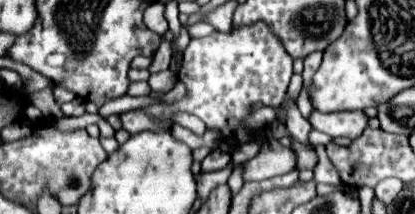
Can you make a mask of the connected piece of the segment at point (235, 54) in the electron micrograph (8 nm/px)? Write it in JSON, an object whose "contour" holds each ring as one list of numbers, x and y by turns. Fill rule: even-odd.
{"contour":[[253,23,253,25,241,25,241,27,231,27,229,33,221,33,215,31,207,37,201,39,191,39,187,49,185,49,185,57,183,57,183,65,181,71,177,73,177,79,183,81,187,85,187,97,173,103,173,105,149,105,145,109,135,109,135,111,127,111,121,113,121,121,123,121,123,129,127,129,131,135,139,133,139,131,167,131,171,129,171,113,175,111,187,111,197,115,199,119,203,119,203,123,209,129,219,129,225,141,233,141,233,143,249,143,255,141,255,131,249,131,241,125,241,119,245,115,249,115,249,105,263,101,263,103,283,103,285,95,287,95,287,87,289,87,289,79,293,75,293,57,287,55,283,41,263,23],[151,115,159,115,169,119,169,123,159,125,151,121]]}

